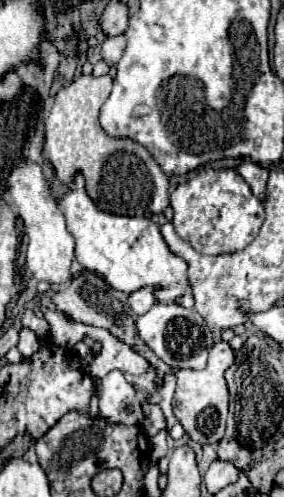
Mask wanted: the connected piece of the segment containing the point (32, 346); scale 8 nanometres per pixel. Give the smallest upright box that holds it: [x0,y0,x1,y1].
[17,329,39,357]

